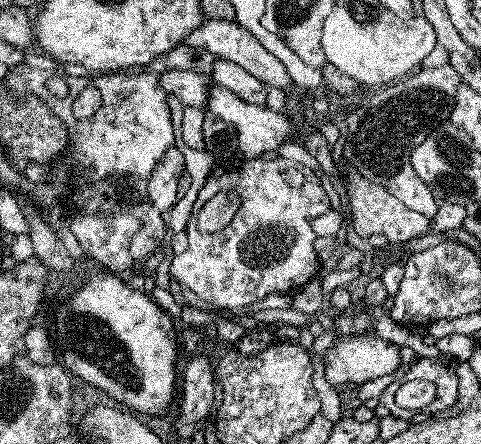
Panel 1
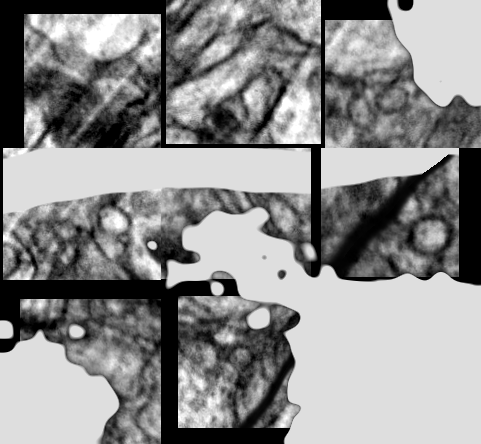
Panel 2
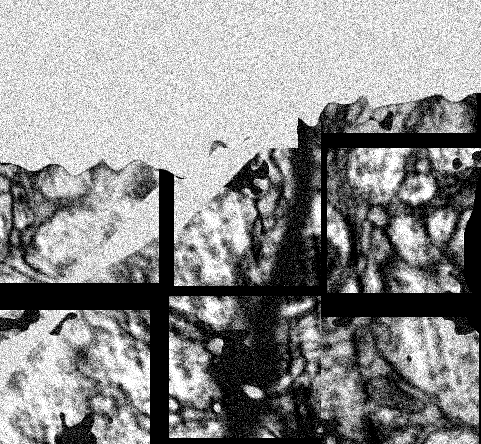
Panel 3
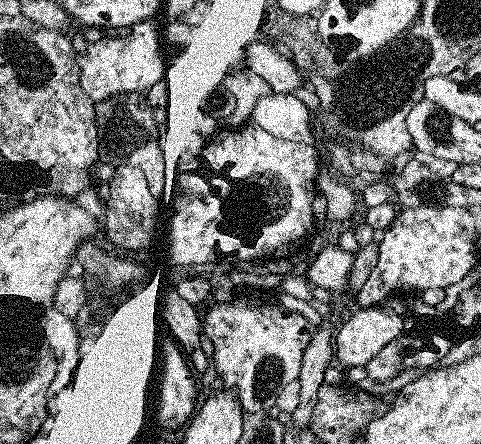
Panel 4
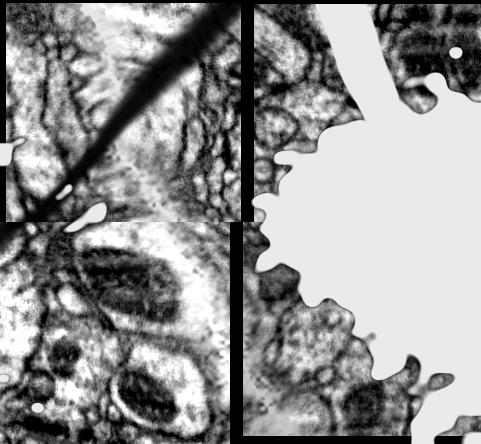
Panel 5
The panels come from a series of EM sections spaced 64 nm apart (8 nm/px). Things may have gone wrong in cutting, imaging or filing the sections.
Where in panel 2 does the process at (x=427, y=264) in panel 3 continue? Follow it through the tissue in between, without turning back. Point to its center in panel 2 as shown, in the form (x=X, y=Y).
(x=421, y=270)

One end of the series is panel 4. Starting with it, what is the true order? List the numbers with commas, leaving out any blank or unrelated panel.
4, 1, 2, 5, 3

